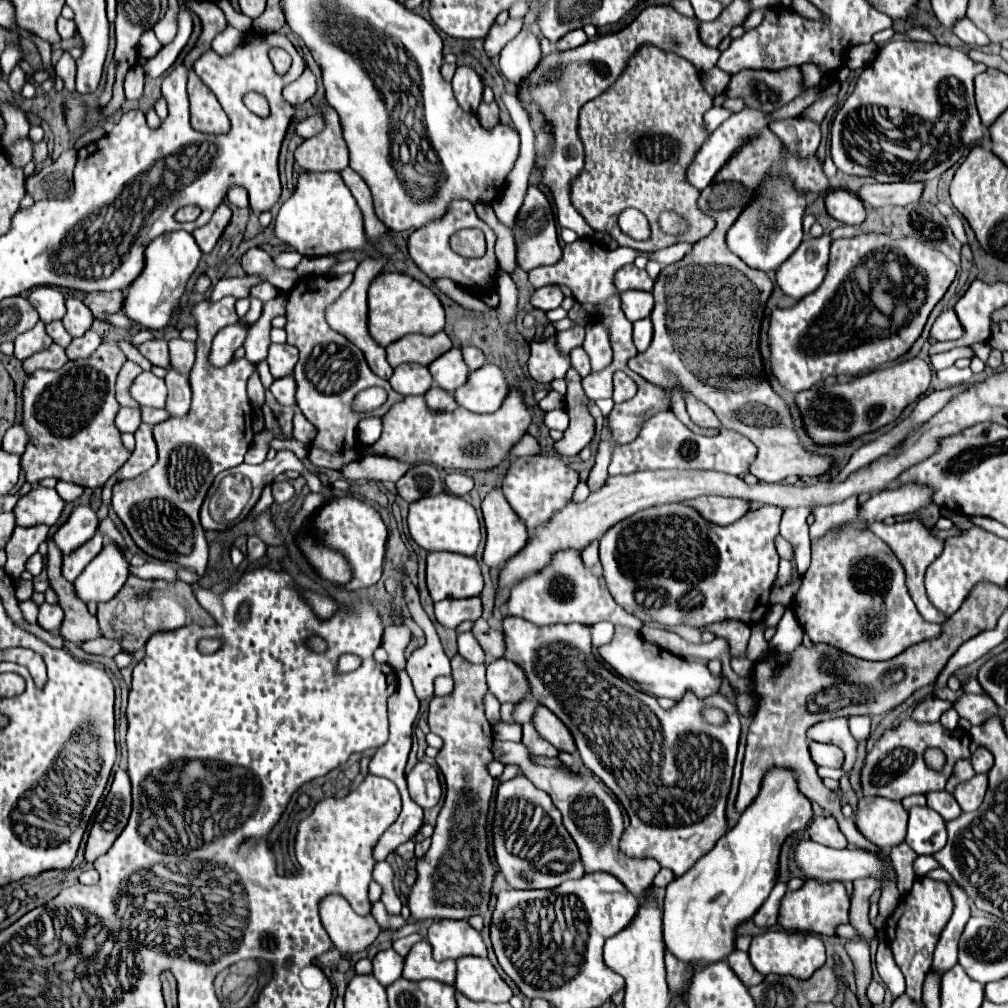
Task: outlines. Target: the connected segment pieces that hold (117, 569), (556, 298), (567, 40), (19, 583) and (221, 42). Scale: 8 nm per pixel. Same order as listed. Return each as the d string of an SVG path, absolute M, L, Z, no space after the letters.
M105 542L103 550L75 580L77 596L83 602L111 600L129 578L129 560L125 550L113 542Z
M543 286L531 296L531 304L539 310L555 310L563 302L563 292L559 286Z
M573 30L573 32L569 32L569 34L565 34L557 44L555 44L555 48L557 50L571 50L571 48L579 48L581 44L585 44L589 38L587 38L587 34L583 32L583 30Z
M16 580L15 581L15 595L19 601L25 601L32 597L33 582L31 580Z
M229 24L229 26L213 40L211 48L213 48L217 54L225 56L225 54L231 54L233 50L237 50L237 48L243 44L243 40L245 40L245 34L239 32L237 28L233 28L233 26Z

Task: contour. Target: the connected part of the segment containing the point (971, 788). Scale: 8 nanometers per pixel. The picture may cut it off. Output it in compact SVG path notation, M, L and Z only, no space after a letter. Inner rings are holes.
M976 774L973 780L967 780L965 784L959 784L953 792L955 800L959 802L963 812L973 812L983 803L988 788L988 775Z

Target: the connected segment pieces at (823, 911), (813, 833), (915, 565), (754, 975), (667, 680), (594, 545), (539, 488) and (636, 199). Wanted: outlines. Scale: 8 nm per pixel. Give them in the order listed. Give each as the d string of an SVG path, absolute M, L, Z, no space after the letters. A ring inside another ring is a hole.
M805 882L797 892L787 892L781 900L779 924L787 930L811 930L817 934L835 934L837 924L849 922L849 894L843 884Z
M819 816L813 820L813 824L809 824L807 828L809 836L823 844L823 846L831 846L831 848L845 848L847 840L843 836L843 832L837 826L837 820L833 816Z
M907 520L907 522L895 522L893 525L885 525L884 523L875 523L869 526L872 532L875 532L883 542L889 544L889 548L895 552L895 556L901 560L905 572L907 572L907 588L909 588L909 594L917 606L917 610L921 612L921 616L929 622L939 622L939 624L945 624L949 620L947 614L939 612L927 598L927 592L925 592L925 584L923 584L923 578L925 578L925 570L927 566L943 552L945 548L945 540L939 538L933 528L925 526L921 520Z
M735 950L735 952L731 952L727 956L727 962L729 962L729 966L733 968L733 972L739 976L739 980L745 986L755 986L755 984L761 984L763 982L763 976L753 968L747 952Z
M617 626L615 628L615 638L613 642L597 648L599 650L599 656L625 680L631 680L631 682L637 682L641 692L645 694L651 694L655 698L673 698L673 700L681 700L683 694L687 690L693 690L697 698L707 698L711 696L713 692L719 690L719 684L721 684L721 676L711 676L707 664L703 662L689 662L685 658L679 658L671 652L665 652L661 650L659 646L655 644L649 644L645 642L637 632L633 632L631 628L621 628Z
M595 540L581 553L581 558L585 566L592 567L600 562L599 560L599 541Z
M533 454L511 462L507 476L503 480L503 494L517 516L525 522L529 530L551 518L553 512L563 508L571 500L575 486L579 484L579 472L573 470L559 454Z
M653 46L641 48L637 56L633 56L629 68L625 68L625 72L621 74L621 80L617 80L613 88L605 90L605 94L597 96L597 100L581 108L579 136L585 144L585 168L573 182L573 206L595 232L611 236L619 246L653 252L679 242L695 244L715 228L715 218L711 218L697 206L701 192L687 182L687 168L693 162L697 148L701 148L709 138L709 132L703 126L703 114L709 108L713 108L713 96L703 88L699 70L689 60L681 60L681 56L661 52ZM625 208L641 210L647 216L651 224L651 236L647 240L637 242L621 232L621 228L617 226L617 216ZM663 210L675 210L677 214L687 218L689 230L679 236L661 232L661 228L657 226L657 218Z

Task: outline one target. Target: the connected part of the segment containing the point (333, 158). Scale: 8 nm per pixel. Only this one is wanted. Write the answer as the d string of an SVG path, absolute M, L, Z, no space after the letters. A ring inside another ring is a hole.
M325 104L319 108L325 120L325 128L317 136L303 140L303 144L295 150L295 162L307 172L341 172L349 166L349 156L345 142L341 140L341 124L337 120L337 112Z

